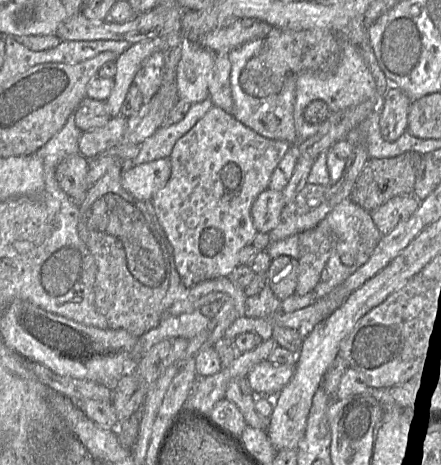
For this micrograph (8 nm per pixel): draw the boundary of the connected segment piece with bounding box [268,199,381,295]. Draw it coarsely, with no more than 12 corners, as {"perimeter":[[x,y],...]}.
{"perimeter":[[350,199],[316,227],[269,245],[298,261],[296,294],[336,288],[368,260],[381,233],[361,237]]}

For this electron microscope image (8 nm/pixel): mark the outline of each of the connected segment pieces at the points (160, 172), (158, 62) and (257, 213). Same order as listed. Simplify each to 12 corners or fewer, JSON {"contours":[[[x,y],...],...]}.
{"contours":[[[163,158],[122,175],[122,187],[141,201],[151,201],[171,176]],[[165,52],[148,57],[133,84],[148,103],[163,80]],[[266,189],[251,208],[258,233],[279,225],[285,205],[282,191]]]}

